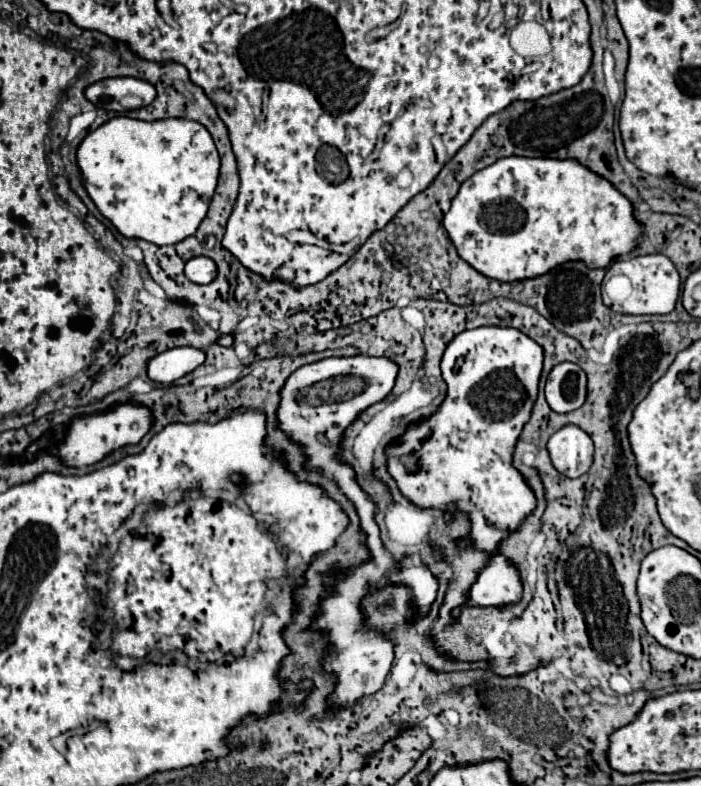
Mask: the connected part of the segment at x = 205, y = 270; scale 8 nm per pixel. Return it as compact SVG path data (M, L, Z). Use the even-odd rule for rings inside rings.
M196 256L186 262L186 276L196 284L208 284L216 278L216 264L206 256Z

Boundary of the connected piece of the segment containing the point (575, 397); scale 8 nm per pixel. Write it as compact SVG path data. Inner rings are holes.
M562 362L552 368L546 380L546 400L554 412L566 414L586 402L586 374L574 362Z

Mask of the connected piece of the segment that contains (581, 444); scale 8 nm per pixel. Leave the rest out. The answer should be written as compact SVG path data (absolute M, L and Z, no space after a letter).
M568 424L552 434L548 440L548 452L558 472L568 478L578 478L592 466L594 444L582 428Z

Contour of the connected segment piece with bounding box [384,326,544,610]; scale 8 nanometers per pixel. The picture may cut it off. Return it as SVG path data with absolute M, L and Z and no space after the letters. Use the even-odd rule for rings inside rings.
M484 326L484 328L460 332L446 346L442 362L440 362L442 378L448 386L444 402L438 406L438 410L432 416L406 426L404 434L400 438L394 438L384 448L388 474L396 480L400 494L418 508L442 510L446 522L450 522L456 512L464 514L470 520L470 532L458 538L456 546L458 548L472 546L474 550L488 554L486 566L478 572L478 578L472 584L472 590L468 590L466 606L480 606L480 608L494 606L502 610L522 600L520 570L514 562L510 562L500 552L500 546L502 546L502 540L508 538L512 532L516 532L520 524L536 508L536 496L532 488L528 486L526 478L520 474L520 470L512 462L514 462L514 448L516 448L514 440L520 438L520 432L524 430L524 424L528 422L528 416L532 414L532 404L536 402L536 396L538 396L542 358L544 358L544 350L540 348L540 344L536 344L532 338L528 338L516 328ZM410 460L416 460L414 468L410 468ZM450 504L456 506L454 512L448 510Z

